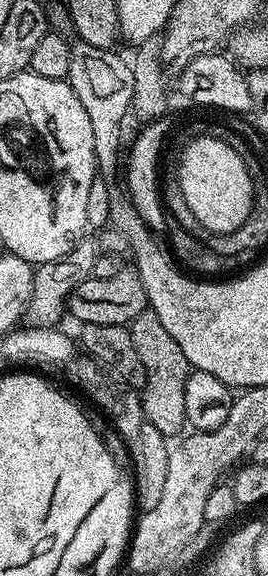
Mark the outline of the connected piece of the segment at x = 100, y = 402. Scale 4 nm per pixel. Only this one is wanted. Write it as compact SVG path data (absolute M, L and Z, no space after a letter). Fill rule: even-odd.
M85 353L79 354L65 364L64 371L67 377L94 402L91 404L110 420L110 424L120 433L120 437L124 437L124 445L128 445L130 454L137 510L139 512L152 510L164 493L164 481L168 481L170 447L167 436L162 435L160 429L156 429L156 425L147 423L141 394L127 383L121 383L104 364L97 363Z

